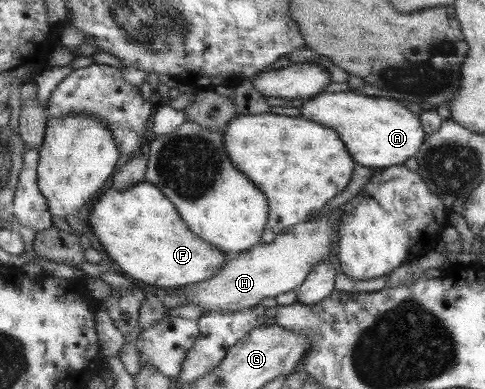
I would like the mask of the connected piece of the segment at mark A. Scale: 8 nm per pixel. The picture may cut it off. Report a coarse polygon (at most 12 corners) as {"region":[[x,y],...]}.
{"region":[[324,92],[301,117],[337,131],[356,163],[403,165],[427,135],[401,102]]}

